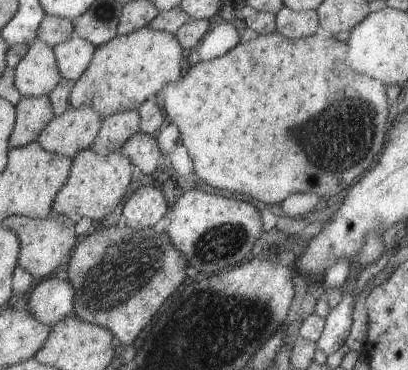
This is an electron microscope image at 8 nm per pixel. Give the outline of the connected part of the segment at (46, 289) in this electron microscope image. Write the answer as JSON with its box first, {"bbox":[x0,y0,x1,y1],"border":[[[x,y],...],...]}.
{"bbox":[24,277,73,326],"border":[[[54,277],[38,282],[24,303],[30,316],[43,325],[52,326],[72,314],[73,300],[72,285]]]}

